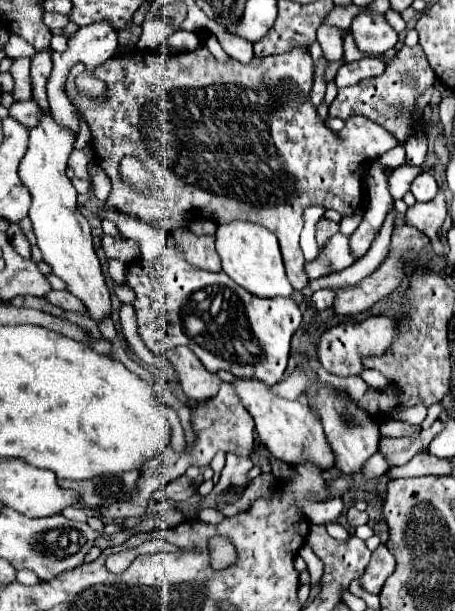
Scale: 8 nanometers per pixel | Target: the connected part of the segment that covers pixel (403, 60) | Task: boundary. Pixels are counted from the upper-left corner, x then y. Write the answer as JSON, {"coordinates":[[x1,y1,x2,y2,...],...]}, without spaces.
{"coordinates":[[420,45,402,47,382,75,362,79,360,83,352,85,352,87,340,89,338,97,330,105,328,113,330,113,330,117,340,117,340,119,348,119,352,115,362,115,374,123,386,123,386,129,390,133,400,133,402,137,404,135,408,137,414,129,414,115,412,115,414,101,424,89,432,87,436,83,436,79,434,69,430,67,428,59,424,57,424,49,420,49]]}

